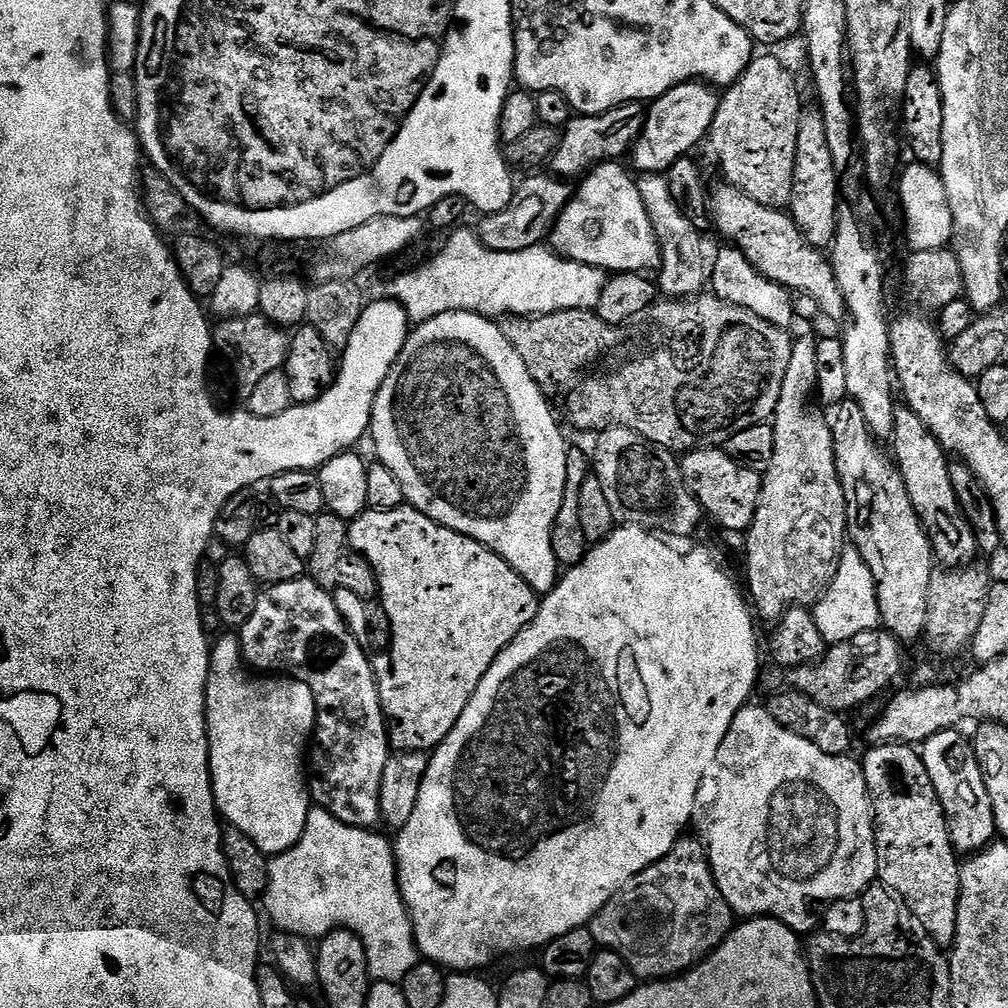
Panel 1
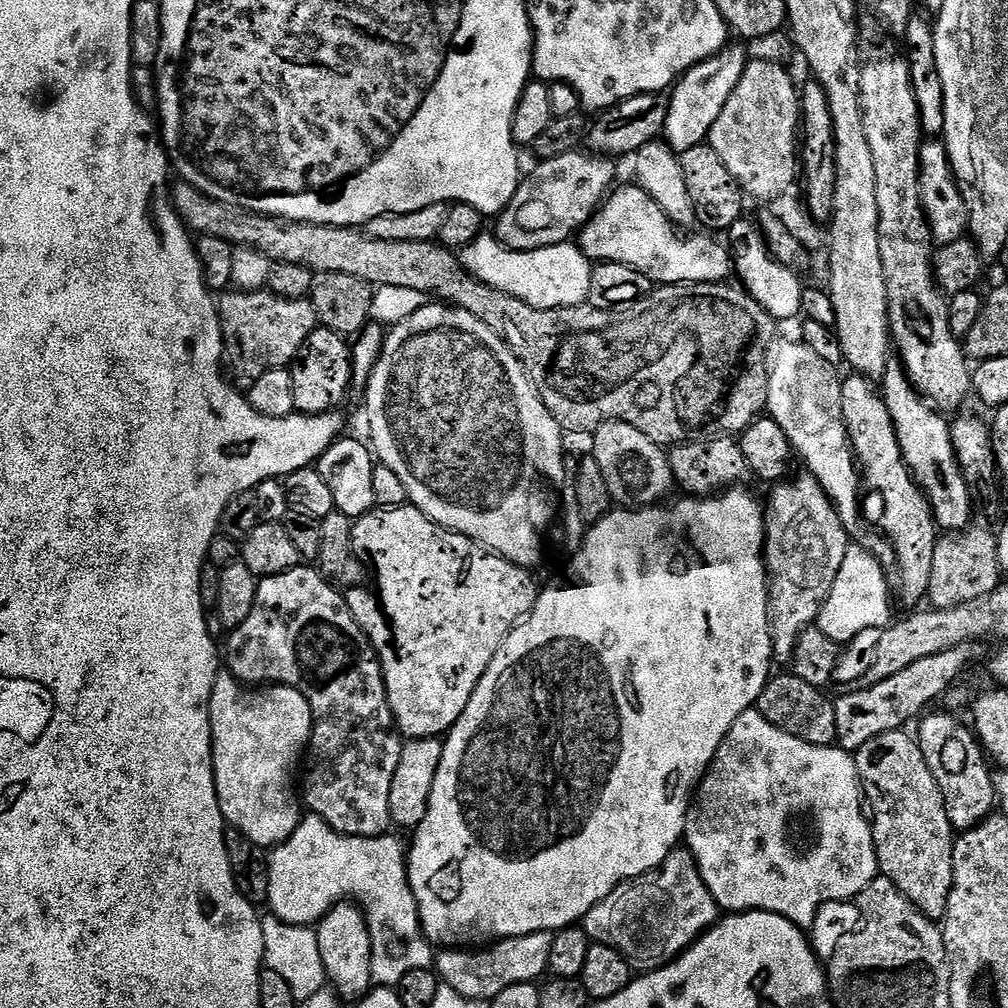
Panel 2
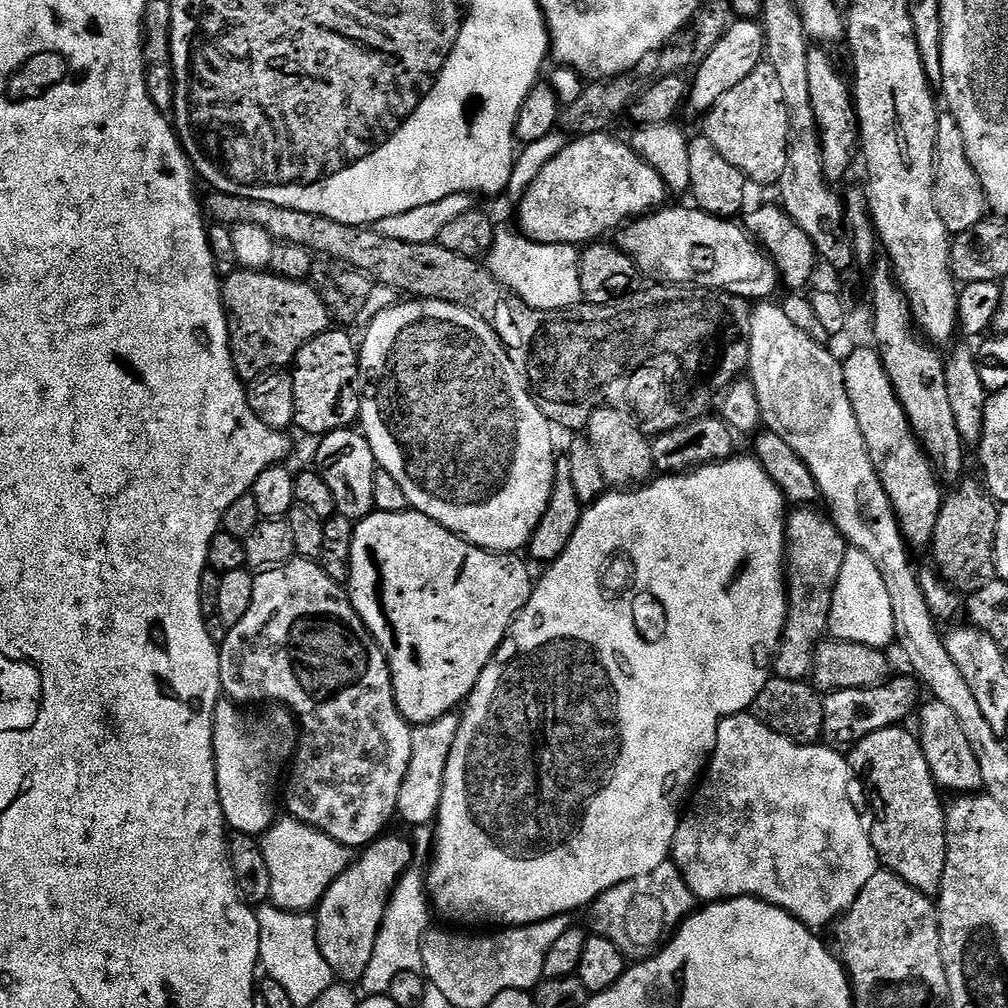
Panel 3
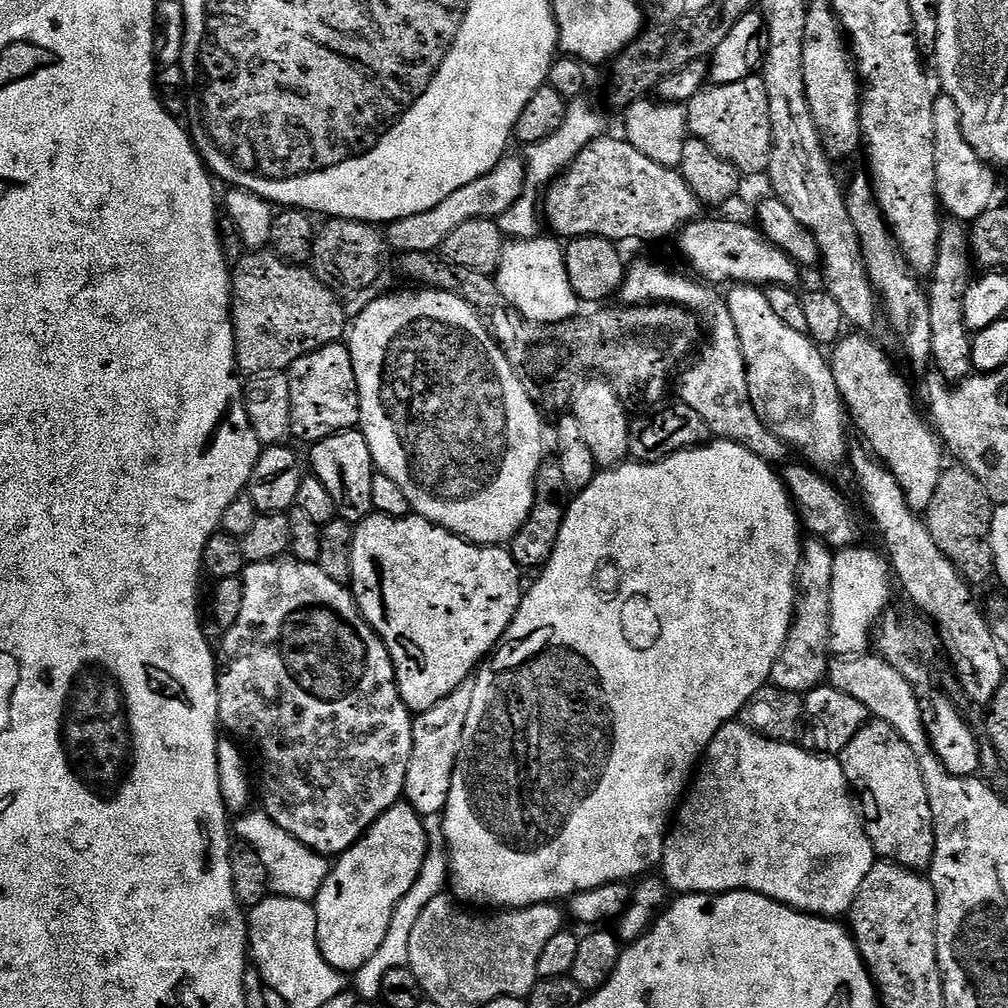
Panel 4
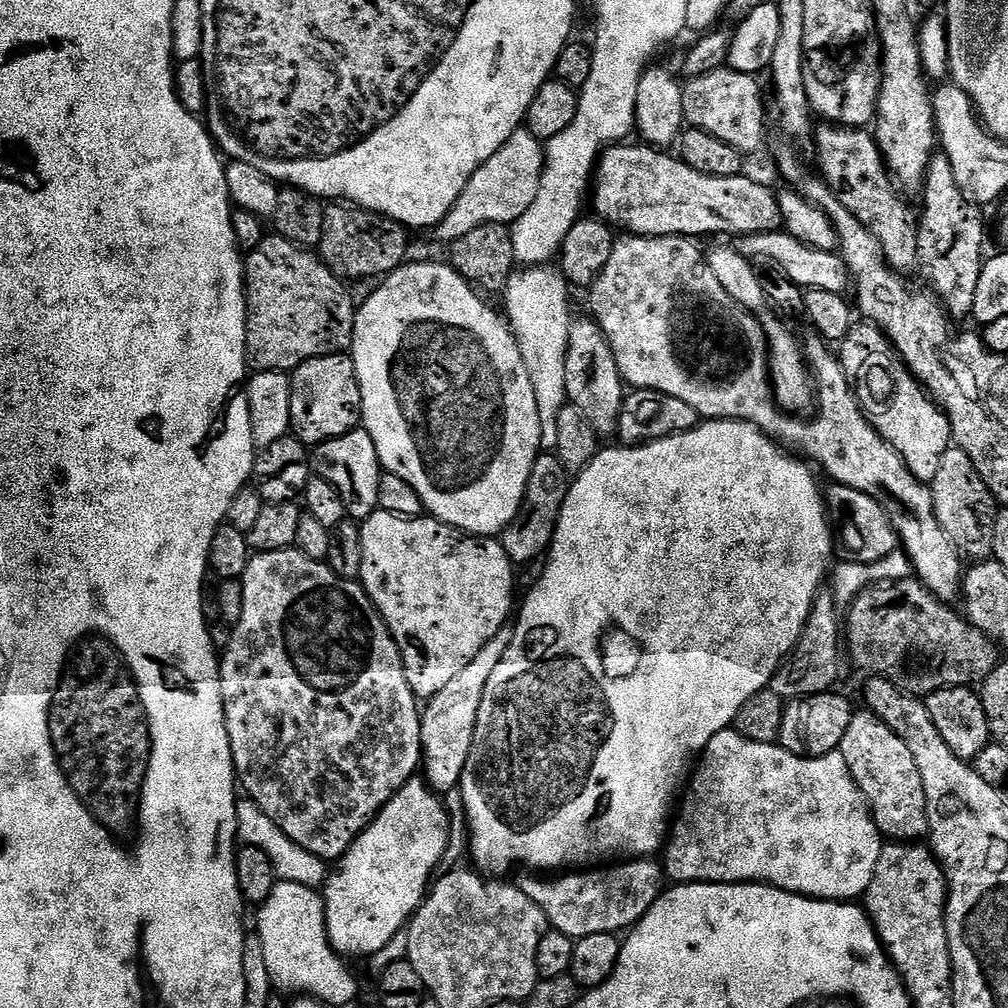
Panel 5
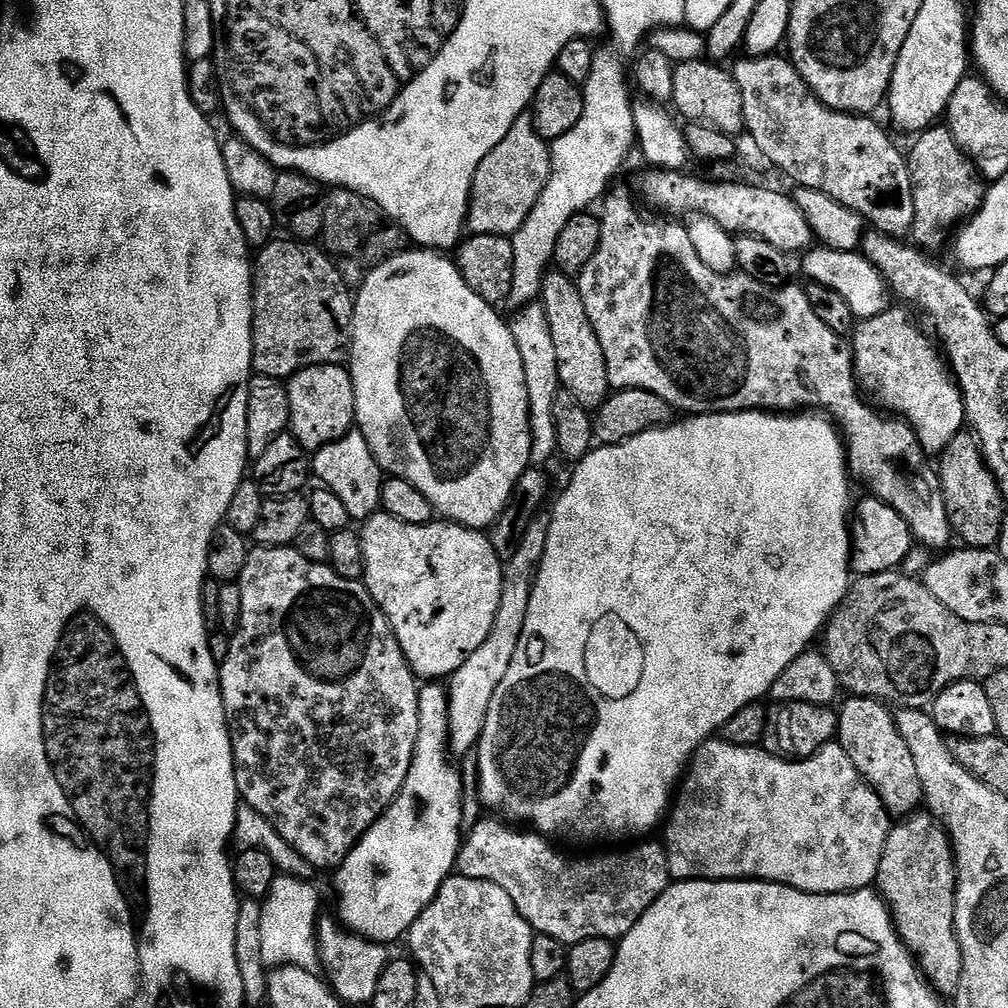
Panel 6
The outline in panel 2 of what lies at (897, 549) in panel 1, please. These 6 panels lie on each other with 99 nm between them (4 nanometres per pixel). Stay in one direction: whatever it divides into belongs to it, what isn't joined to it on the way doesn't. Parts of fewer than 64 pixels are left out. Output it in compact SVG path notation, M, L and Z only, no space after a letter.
M859 374L849 375L842 383L842 416L846 422L846 430L848 437L852 443L852 450L858 457L859 467L862 469L862 484L866 489L866 495L862 500L862 511L869 524L875 526L892 544L892 549L896 555L895 571L900 572L900 600L904 604L916 604L919 600L923 601L928 594L928 587L930 586L930 570L934 566L934 546L938 539L938 529L936 527L936 519L932 516L932 507L930 502L924 496L924 489L919 488L916 484L916 479L912 477L912 471L906 466L906 462L902 458L902 446L898 446L898 434L894 434L894 422L890 418L890 410L886 410L886 402L884 397L880 395L879 391L865 377Z

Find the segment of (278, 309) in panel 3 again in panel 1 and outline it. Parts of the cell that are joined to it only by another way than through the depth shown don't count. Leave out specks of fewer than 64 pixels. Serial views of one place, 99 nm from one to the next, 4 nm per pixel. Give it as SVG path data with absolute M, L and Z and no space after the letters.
M259 314L254 316L233 316L219 321L212 329L215 347L232 363L232 372L236 375L236 392L240 398L254 394L258 382L266 374L281 371L288 360L289 333L279 325Z

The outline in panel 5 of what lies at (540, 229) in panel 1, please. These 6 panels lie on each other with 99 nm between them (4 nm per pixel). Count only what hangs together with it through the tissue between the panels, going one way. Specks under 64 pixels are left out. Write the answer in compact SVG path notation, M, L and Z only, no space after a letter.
M621 142L615 146L605 148L594 173L594 183L590 189L590 208L592 204L593 210L596 211L593 213L609 225L615 226L617 229L619 229L618 227L624 228L620 230L634 236L686 236L689 238L701 238L700 236L729 236L729 238L735 238L738 236L749 236L750 234L762 234L763 232L781 231L784 219L780 213L779 195L775 191L772 193L766 185L759 184L756 180L751 180L748 174L731 176L730 178L714 178L710 174L698 174L698 170L686 166L683 160L669 154L667 151L657 150L640 142L632 143Z

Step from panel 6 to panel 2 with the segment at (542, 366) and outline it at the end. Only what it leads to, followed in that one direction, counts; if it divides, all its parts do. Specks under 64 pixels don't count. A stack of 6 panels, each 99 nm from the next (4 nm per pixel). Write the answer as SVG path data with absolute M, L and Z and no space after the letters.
M481 234L464 246L460 263L474 278L494 290L510 294L531 308L569 308L587 301L592 281L593 261L575 243L539 248L533 252L512 252L495 235Z

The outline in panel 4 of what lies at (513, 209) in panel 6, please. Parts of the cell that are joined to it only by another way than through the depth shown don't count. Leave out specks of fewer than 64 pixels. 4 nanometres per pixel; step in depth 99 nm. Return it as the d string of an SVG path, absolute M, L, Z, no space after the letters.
M513 154L505 155L503 160L490 174L470 182L470 186L462 186L462 190L454 190L450 198L438 202L434 210L426 210L422 214L410 214L401 220L394 220L387 225L386 238L393 249L400 248L405 252L431 252L443 249L444 243L454 230L458 229L464 222L471 219L486 219L488 217L498 218L518 202L524 193L526 182L526 164Z

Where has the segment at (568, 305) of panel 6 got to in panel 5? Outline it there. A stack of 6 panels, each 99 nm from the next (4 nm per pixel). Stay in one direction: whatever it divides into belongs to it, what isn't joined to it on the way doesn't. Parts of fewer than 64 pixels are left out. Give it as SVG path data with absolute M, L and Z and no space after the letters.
M588 316L577 317L568 332L566 390L570 403L582 410L582 414L586 414L597 436L607 438L615 433L624 405L626 385L620 378L617 360L604 332L599 324Z

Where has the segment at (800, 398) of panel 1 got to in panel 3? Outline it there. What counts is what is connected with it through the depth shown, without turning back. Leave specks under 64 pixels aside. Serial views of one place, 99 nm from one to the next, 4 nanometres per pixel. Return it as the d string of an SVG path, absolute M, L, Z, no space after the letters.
M800 506L789 511L784 526L784 559L786 561L786 583L788 585L788 616L784 619L784 635L780 647L774 653L774 672L782 680L807 681L812 675L812 652L816 645L825 639L828 632L830 606L834 598L834 590L838 582L838 574L842 574L842 562L849 550L849 543L836 525L823 511L812 512L811 507Z

